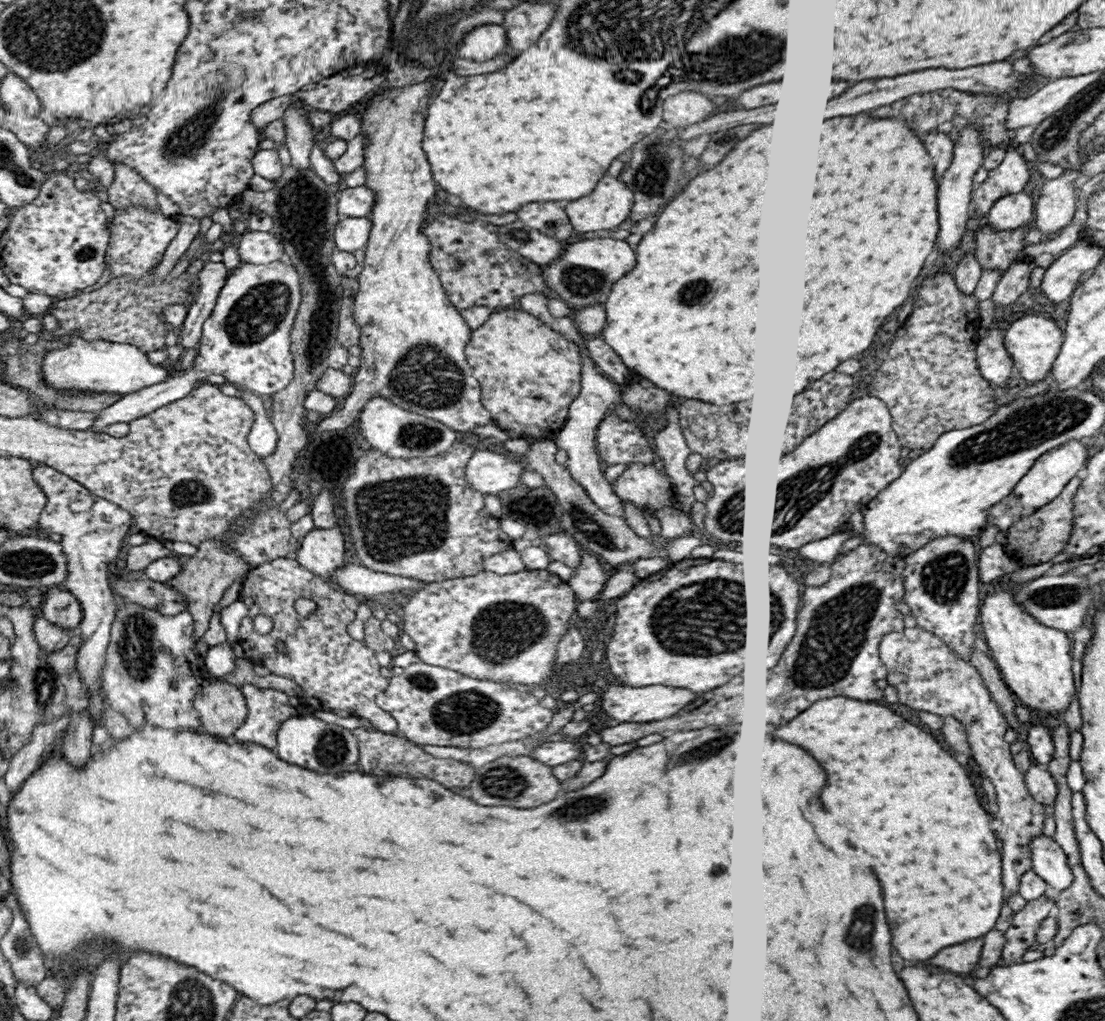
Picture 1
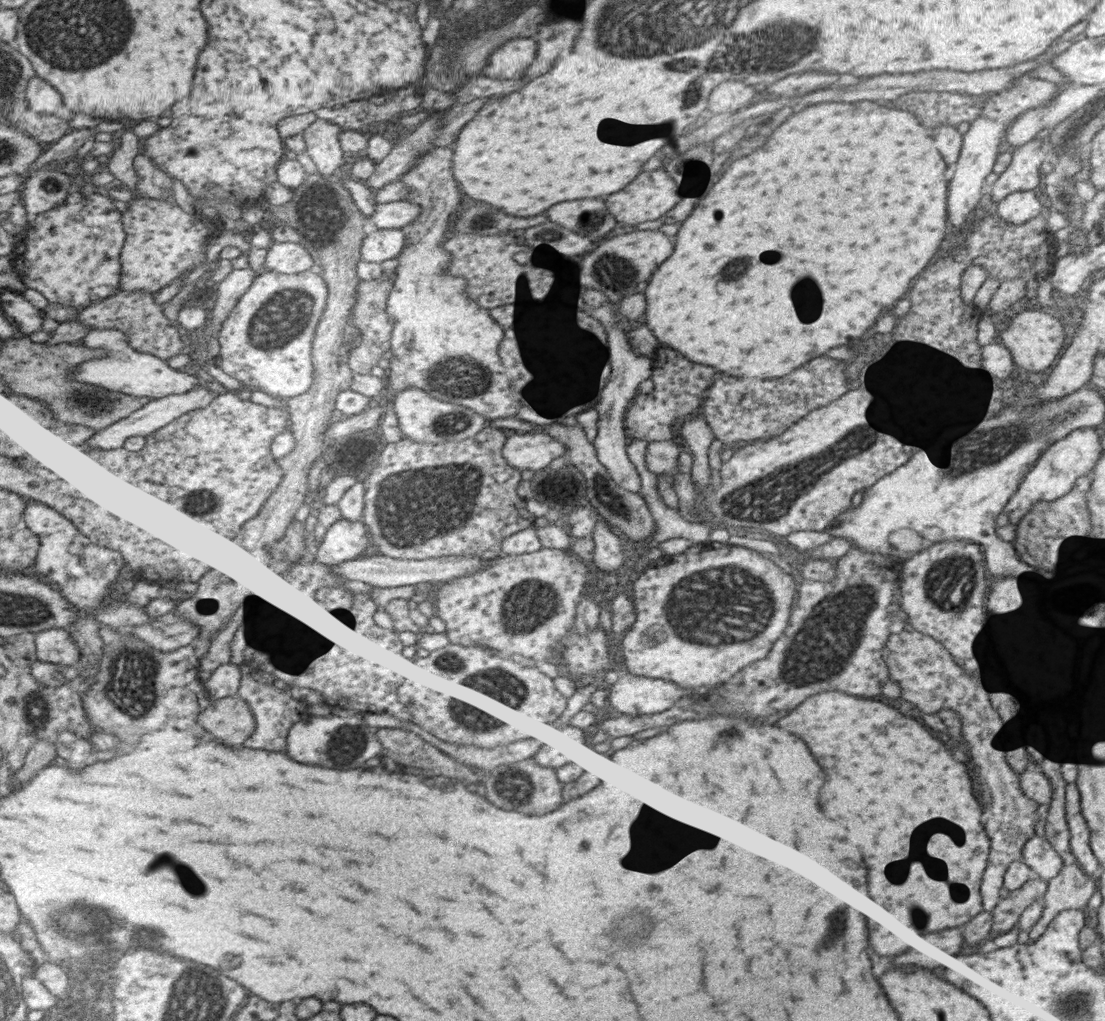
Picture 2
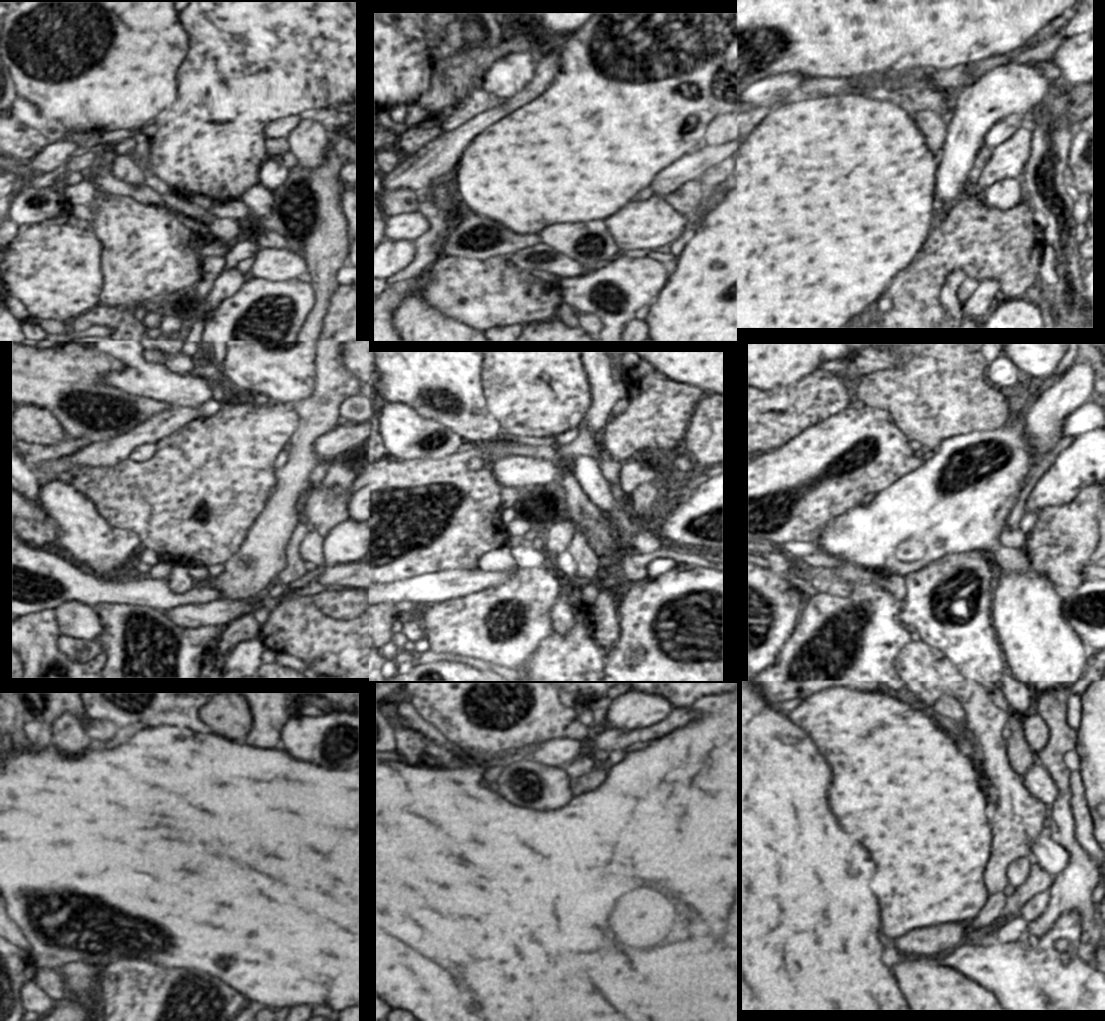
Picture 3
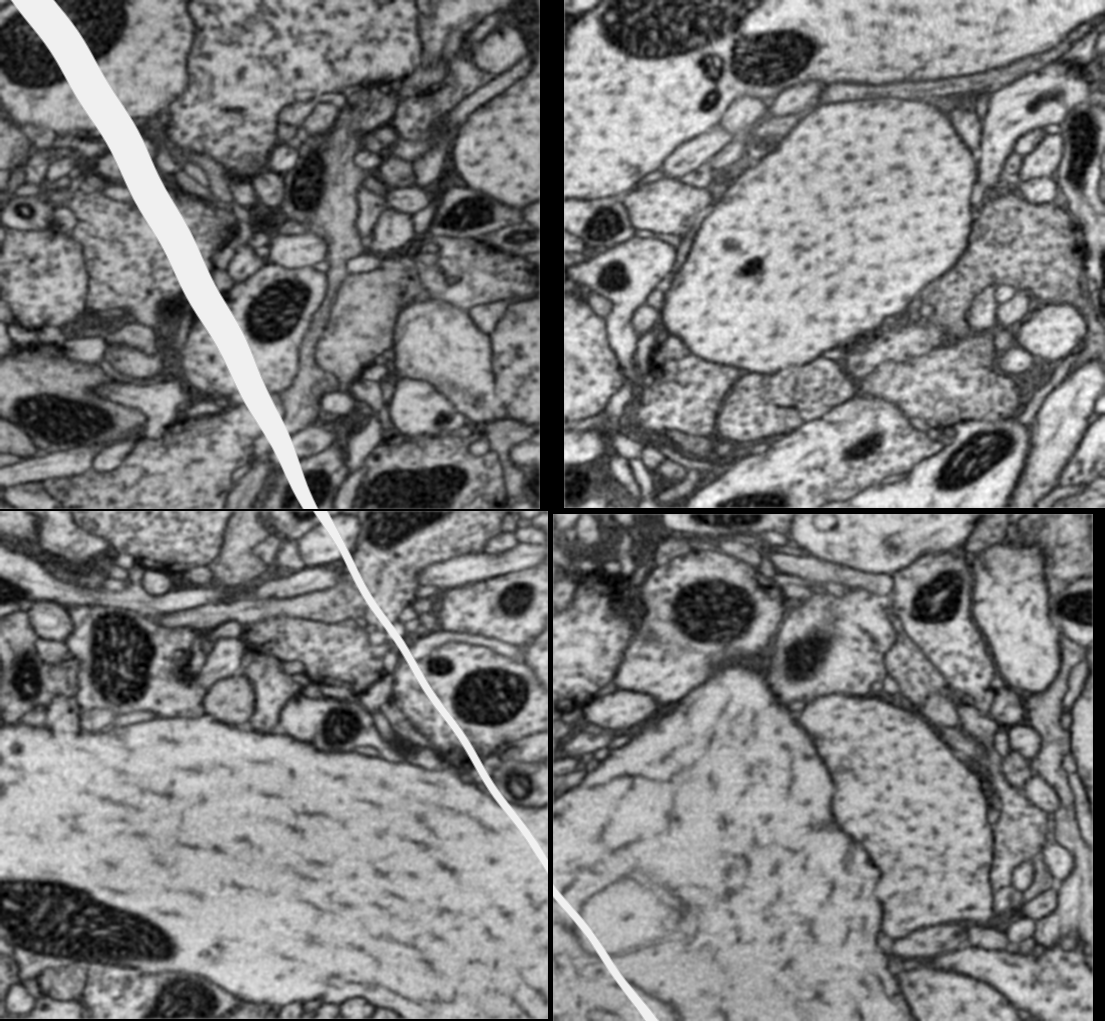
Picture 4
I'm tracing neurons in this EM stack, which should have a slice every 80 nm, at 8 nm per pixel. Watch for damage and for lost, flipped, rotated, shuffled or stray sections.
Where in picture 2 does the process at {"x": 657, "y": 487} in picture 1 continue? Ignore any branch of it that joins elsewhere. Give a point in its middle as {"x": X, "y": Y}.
{"x": 661, "y": 457}

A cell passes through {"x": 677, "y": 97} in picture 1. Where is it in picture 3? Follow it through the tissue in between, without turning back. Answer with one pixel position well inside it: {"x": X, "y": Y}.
{"x": 728, "y": 127}

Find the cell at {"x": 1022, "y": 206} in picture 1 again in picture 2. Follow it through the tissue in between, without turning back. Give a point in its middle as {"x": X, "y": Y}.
{"x": 1017, "y": 208}

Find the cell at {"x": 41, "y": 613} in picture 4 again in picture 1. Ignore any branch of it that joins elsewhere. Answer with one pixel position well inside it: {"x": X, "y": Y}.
{"x": 60, "y": 605}

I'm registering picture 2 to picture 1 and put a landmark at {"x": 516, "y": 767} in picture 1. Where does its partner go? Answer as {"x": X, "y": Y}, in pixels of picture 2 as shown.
{"x": 527, "y": 766}

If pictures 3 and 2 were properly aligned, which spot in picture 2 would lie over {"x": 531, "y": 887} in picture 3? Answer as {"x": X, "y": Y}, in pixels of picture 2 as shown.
{"x": 518, "y": 895}

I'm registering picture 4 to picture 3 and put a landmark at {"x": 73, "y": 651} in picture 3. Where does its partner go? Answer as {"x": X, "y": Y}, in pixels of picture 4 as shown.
{"x": 47, "y": 657}

